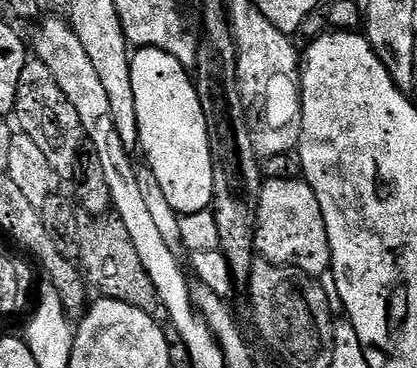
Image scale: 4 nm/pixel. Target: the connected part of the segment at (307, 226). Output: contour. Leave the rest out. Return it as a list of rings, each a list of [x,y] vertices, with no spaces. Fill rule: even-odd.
[[[303,178],[272,179],[263,184],[260,189],[260,198],[254,204],[256,217],[256,231],[254,234],[254,247],[261,260],[279,264],[282,267],[297,267],[305,275],[320,277],[332,265],[330,243],[326,237],[326,225],[322,221],[322,209],[318,205],[318,197],[314,189],[305,183]],[[284,207],[297,207],[292,215],[292,231],[296,234],[296,248],[293,251],[283,251],[280,246],[284,243],[284,219],[280,214]]]

